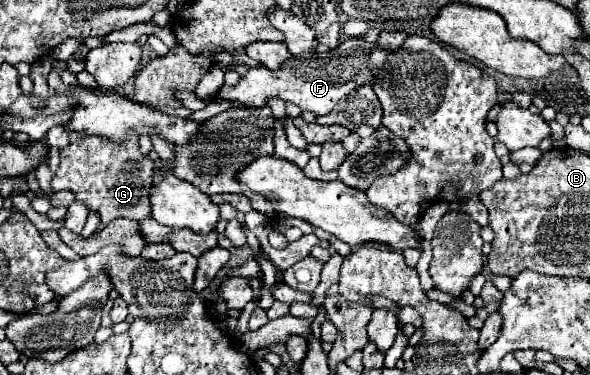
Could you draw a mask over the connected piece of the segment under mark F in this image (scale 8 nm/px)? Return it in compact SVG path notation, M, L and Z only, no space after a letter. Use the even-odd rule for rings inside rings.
M362 38L344 40L336 50L324 48L322 52L302 52L298 56L290 56L278 70L268 70L266 66L250 68L236 86L222 84L212 98L212 102L238 102L246 108L262 108L270 98L280 98L284 102L292 102L302 110L310 110L318 116L326 116L332 108L350 92L350 88L358 88L362 84L374 84L378 70L384 66L386 56L390 52L376 48L374 44L364 42Z

